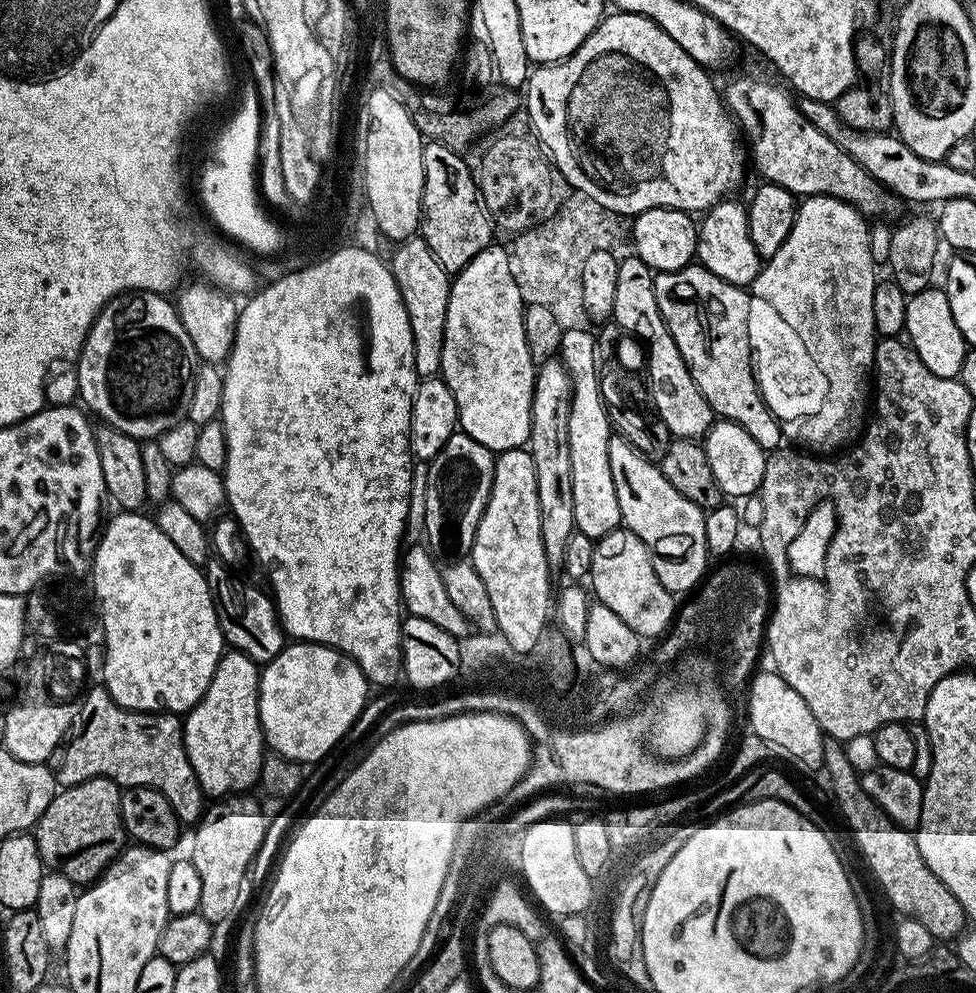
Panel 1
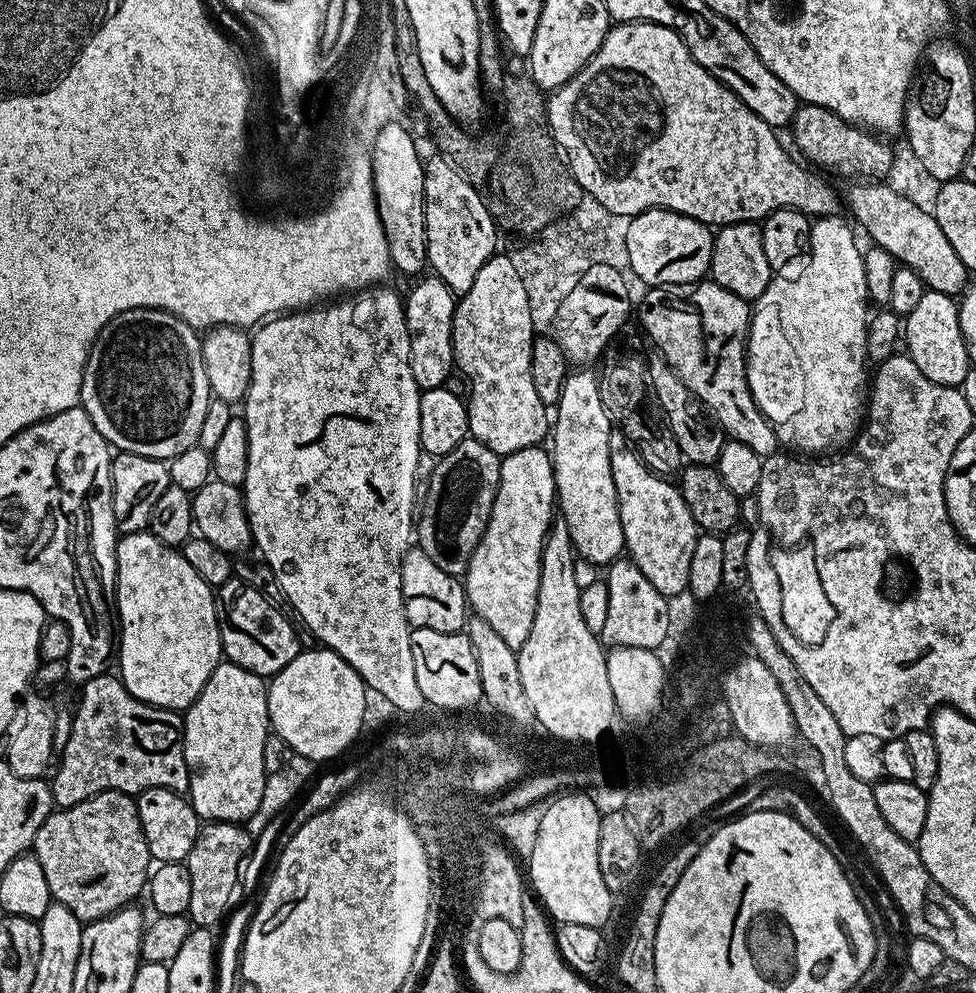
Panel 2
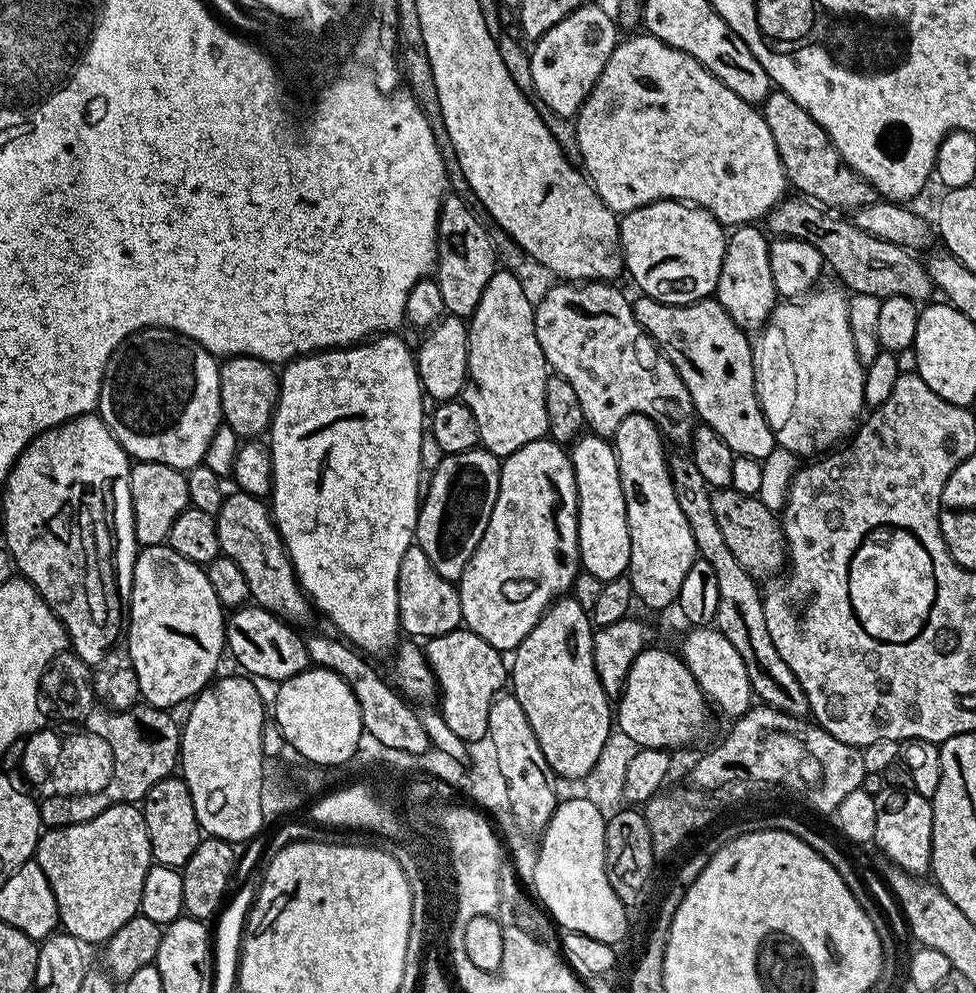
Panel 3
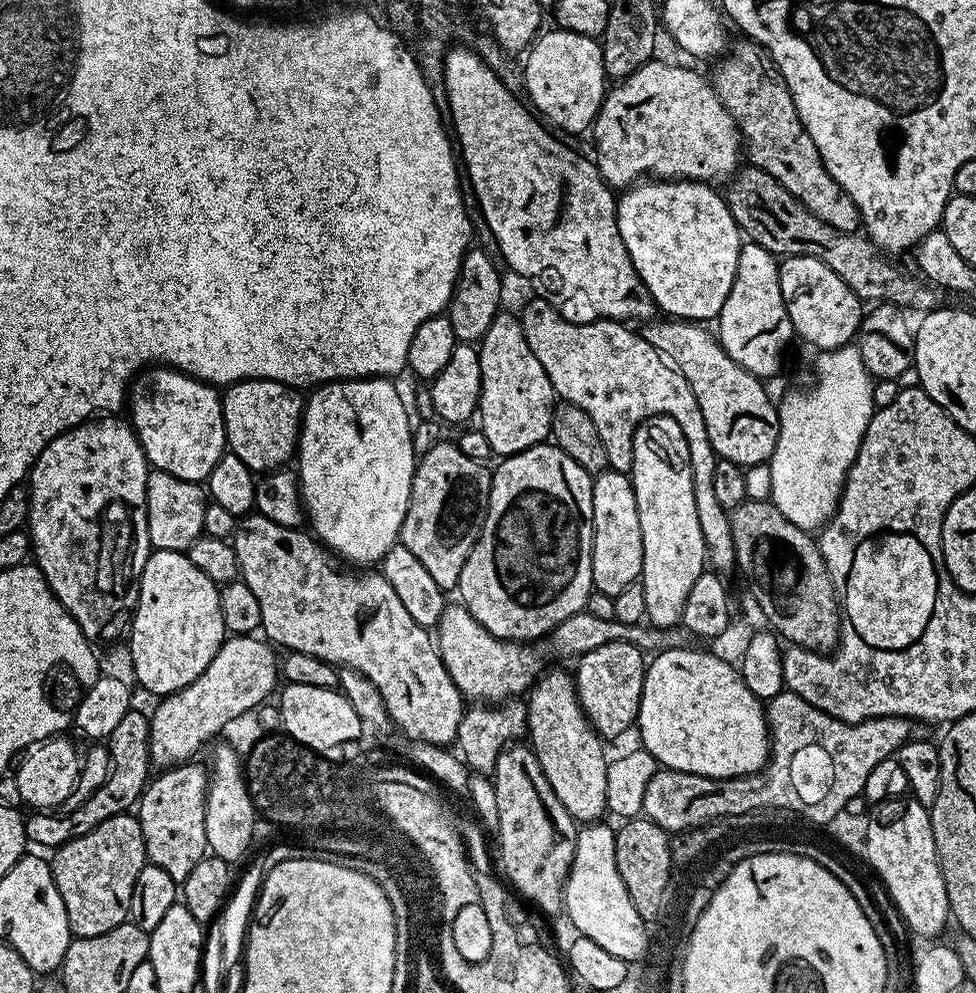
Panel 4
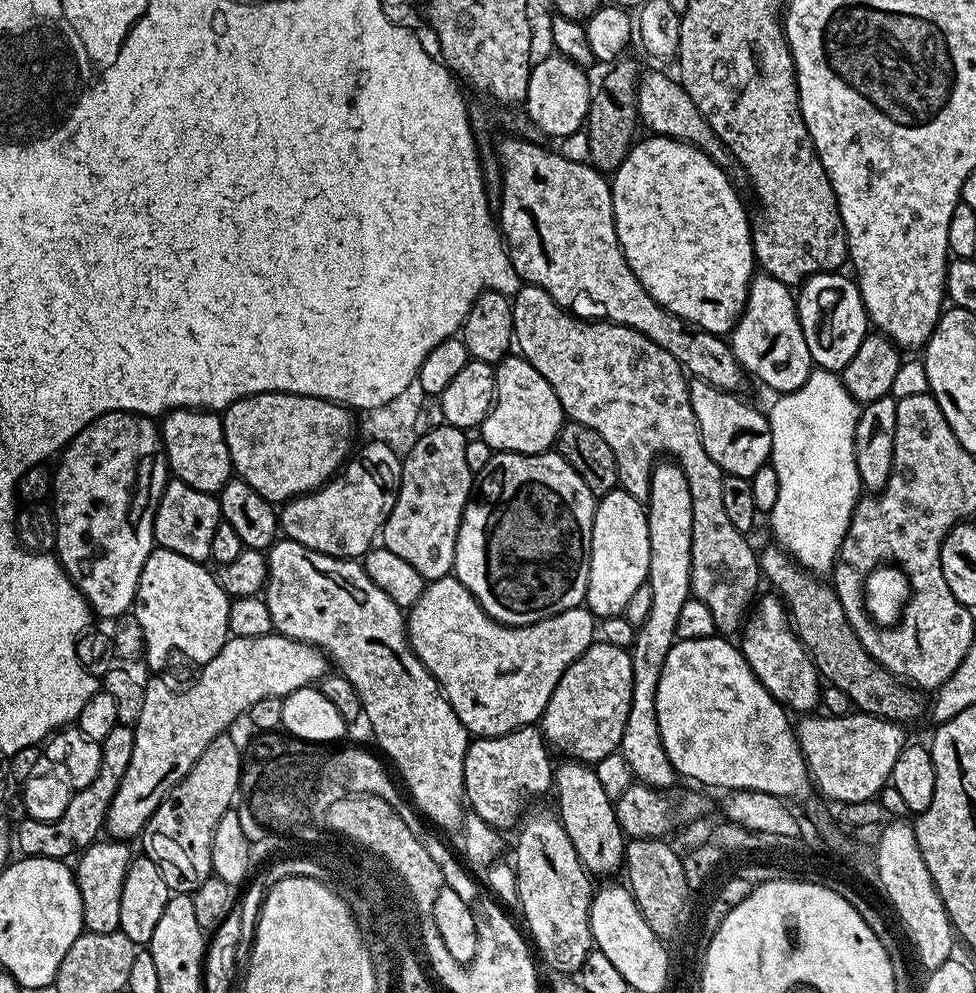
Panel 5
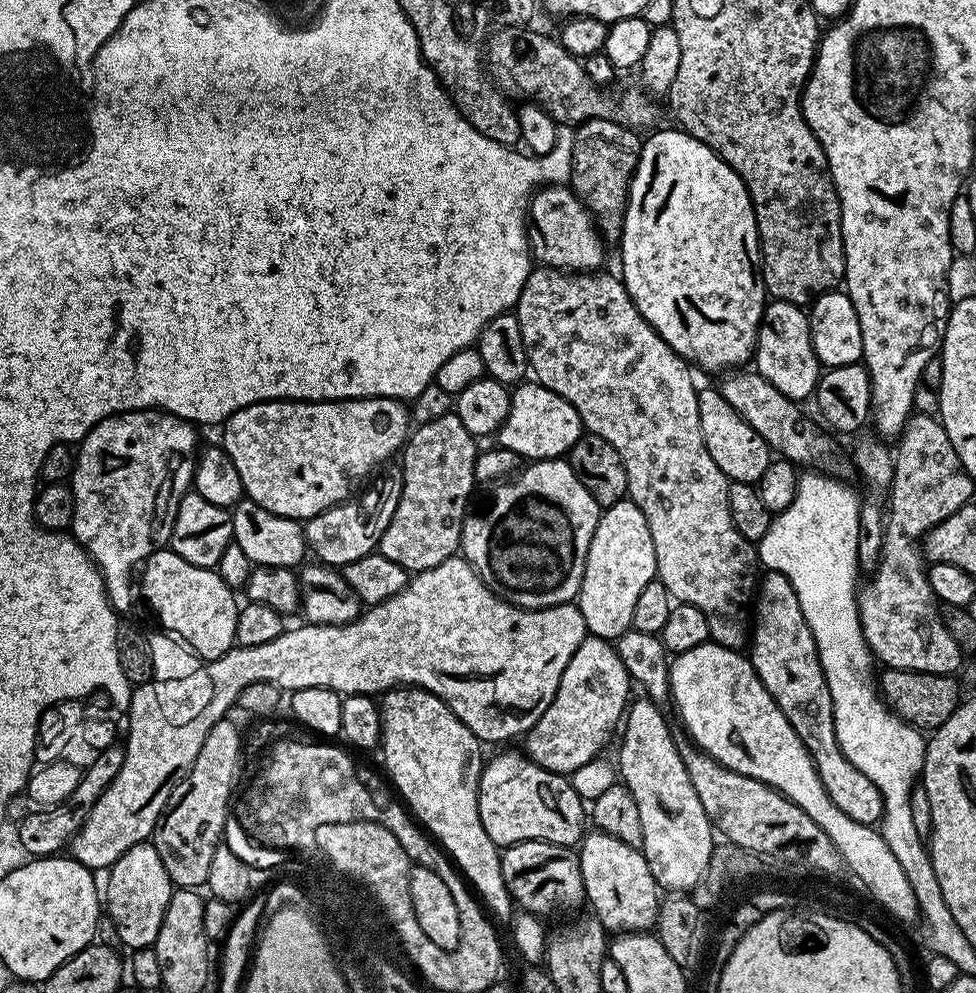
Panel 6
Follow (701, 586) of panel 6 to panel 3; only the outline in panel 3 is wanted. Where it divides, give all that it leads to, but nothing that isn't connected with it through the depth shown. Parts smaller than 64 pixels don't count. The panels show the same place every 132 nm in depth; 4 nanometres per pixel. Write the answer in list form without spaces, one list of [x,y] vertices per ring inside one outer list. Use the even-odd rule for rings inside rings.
[[[612,282],[553,283],[546,298],[534,306],[534,334],[538,334],[538,346],[542,346],[549,369],[555,375],[566,378],[566,382],[570,382],[570,387],[578,393],[584,423],[595,435],[615,437],[622,418],[629,414],[646,414],[671,443],[673,440],[676,444],[691,445],[692,430],[698,423],[698,417],[690,390],[686,390],[686,382],[682,382],[658,345],[648,337],[642,326],[638,326],[638,318],[634,318],[632,313],[632,300],[624,297],[616,286]]]

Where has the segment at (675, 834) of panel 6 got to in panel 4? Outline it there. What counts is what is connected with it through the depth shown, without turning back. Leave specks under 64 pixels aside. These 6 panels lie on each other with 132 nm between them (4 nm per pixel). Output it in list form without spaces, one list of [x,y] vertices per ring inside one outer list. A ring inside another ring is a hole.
[[[651,416],[637,426],[632,435],[632,489],[634,490],[634,502],[638,506],[638,526],[642,526],[642,570],[640,581],[642,591],[646,593],[646,620],[654,628],[675,628],[680,624],[682,610],[686,610],[686,597],[689,596],[694,582],[706,570],[706,549],[702,538],[702,526],[698,522],[698,510],[696,509],[696,495],[694,494],[694,478],[692,477],[692,465],[688,463],[688,443],[682,434],[682,426],[674,422],[669,416]]]

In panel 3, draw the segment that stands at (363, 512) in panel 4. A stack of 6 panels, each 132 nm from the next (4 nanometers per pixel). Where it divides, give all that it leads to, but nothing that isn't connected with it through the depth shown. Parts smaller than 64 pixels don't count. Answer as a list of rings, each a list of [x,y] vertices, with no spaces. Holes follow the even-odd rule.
[[[381,334],[375,338],[369,339],[367,342],[353,344],[351,348],[329,348],[326,352],[311,352],[309,356],[297,356],[295,360],[289,360],[283,365],[282,371],[278,376],[280,386],[280,396],[276,400],[276,410],[272,414],[272,422],[270,425],[270,447],[272,450],[272,490],[270,493],[270,511],[272,513],[272,521],[276,524],[276,529],[280,532],[280,539],[284,542],[284,549],[288,552],[288,556],[292,560],[292,568],[296,571],[296,577],[300,583],[300,589],[304,591],[308,597],[313,609],[317,613],[320,612],[337,628],[339,635],[352,648],[359,650],[364,654],[370,652],[388,652],[391,653],[397,647],[398,639],[396,635],[401,635],[400,615],[398,614],[398,566],[402,566],[402,554],[406,554],[408,548],[413,547],[414,537],[416,534],[416,516],[420,513],[420,502],[422,499],[422,489],[418,484],[420,470],[419,451],[422,445],[422,436],[426,431],[426,408],[424,412],[424,404],[426,405],[426,397],[423,388],[420,387],[420,379],[418,378],[418,370],[416,369],[416,357],[413,349],[408,349],[408,344],[404,340],[399,340],[396,334]]]

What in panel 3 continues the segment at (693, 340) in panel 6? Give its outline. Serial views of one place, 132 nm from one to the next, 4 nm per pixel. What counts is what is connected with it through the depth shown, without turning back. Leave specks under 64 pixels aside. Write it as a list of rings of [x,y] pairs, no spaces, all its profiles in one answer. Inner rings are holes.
[[[656,200],[623,213],[618,223],[624,267],[643,295],[663,304],[692,304],[715,293],[722,274],[726,228],[709,212],[679,200]]]

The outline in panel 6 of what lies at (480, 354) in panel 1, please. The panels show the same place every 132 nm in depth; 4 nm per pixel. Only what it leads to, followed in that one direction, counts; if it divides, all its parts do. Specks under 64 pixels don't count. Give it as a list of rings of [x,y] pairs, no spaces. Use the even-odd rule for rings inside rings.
[[[521,382],[511,389],[511,393],[510,414],[498,433],[499,447],[514,450],[514,454],[518,454],[528,462],[567,457],[568,451],[574,446],[574,442],[578,442],[578,438],[582,435],[578,410],[574,410],[574,406],[570,406],[570,402],[566,402],[566,398],[554,394],[554,390],[543,388],[541,384],[535,382]]]

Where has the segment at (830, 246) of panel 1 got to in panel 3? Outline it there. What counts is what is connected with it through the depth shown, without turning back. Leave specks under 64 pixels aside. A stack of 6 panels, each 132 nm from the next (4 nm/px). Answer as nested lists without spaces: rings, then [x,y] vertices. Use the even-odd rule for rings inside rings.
[[[821,283],[799,298],[777,303],[763,327],[768,332],[784,332],[784,338],[788,340],[784,344],[788,344],[788,352],[794,360],[798,388],[794,388],[794,402],[792,402],[790,414],[784,420],[784,424],[768,425],[777,445],[792,452],[797,458],[816,458],[835,449],[837,445],[847,441],[855,433],[866,412],[863,394],[865,365],[861,364],[858,358],[858,350],[854,346],[854,334],[850,330],[849,293],[839,283],[831,283]]]

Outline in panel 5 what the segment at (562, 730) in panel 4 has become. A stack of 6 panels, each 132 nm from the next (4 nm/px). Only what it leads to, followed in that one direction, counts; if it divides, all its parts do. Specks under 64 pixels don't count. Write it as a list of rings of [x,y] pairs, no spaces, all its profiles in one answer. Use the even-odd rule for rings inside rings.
[[[583,762],[564,763],[568,764],[562,765],[561,768],[559,765],[554,772],[554,793],[556,792],[556,804],[560,807],[560,824],[566,834],[570,834],[574,850],[593,877],[608,876],[611,872],[621,871],[626,837],[618,826],[615,803],[606,796],[605,790],[602,790],[595,767]]]

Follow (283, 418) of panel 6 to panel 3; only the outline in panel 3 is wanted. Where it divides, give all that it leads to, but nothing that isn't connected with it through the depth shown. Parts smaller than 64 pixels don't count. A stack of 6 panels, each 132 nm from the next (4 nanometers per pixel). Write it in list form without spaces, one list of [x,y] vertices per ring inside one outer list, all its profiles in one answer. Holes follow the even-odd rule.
[[[230,356],[220,364],[220,415],[236,436],[263,437],[269,431],[279,396],[277,373],[265,360],[253,356]]]

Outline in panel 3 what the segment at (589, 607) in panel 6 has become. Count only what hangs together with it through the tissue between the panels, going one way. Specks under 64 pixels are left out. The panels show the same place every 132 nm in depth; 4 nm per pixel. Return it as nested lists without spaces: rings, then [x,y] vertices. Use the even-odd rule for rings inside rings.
[[[584,434],[571,445],[570,459],[578,494],[578,546],[581,569],[594,574],[594,578],[599,580],[613,580],[627,573],[630,562],[630,526],[626,518],[626,498],[622,494],[616,449],[603,436]]]

